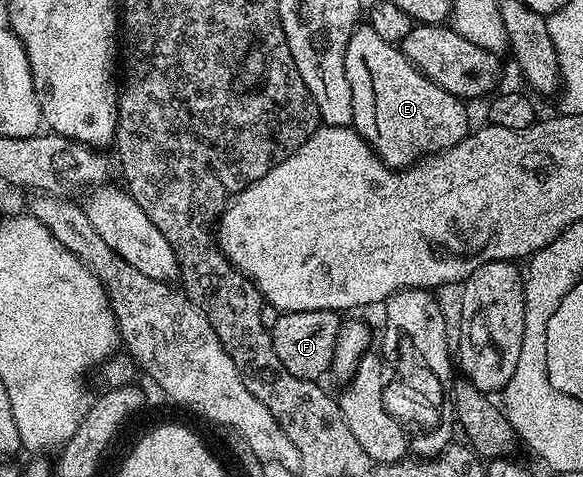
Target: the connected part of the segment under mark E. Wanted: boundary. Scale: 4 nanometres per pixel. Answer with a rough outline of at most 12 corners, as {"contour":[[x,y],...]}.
{"contour":[[363,22],[353,127],[402,170],[466,138],[468,105]]}

